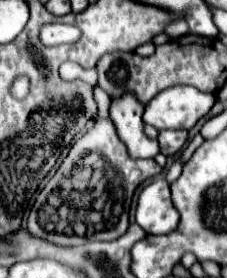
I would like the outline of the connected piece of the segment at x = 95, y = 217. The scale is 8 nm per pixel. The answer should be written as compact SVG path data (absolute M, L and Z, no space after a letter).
M96 117L94 127L88 129L78 141L74 141L68 147L68 153L62 159L60 167L56 169L52 179L44 185L44 189L38 193L28 215L28 231L56 245L84 245L90 241L112 241L124 235L128 229L128 211L136 187L142 181L158 175L160 171L162 167L154 159L132 159L128 155L126 145L118 137L112 121Z

